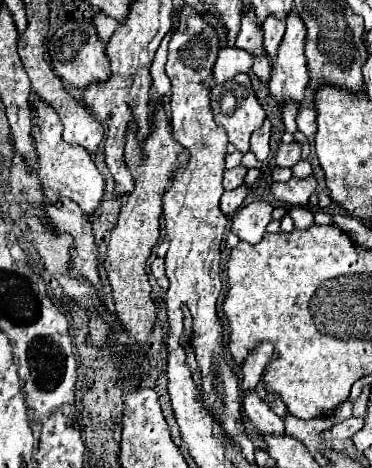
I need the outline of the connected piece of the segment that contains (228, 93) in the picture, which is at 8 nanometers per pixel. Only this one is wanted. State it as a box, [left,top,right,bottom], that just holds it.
[210,74,266,154]

